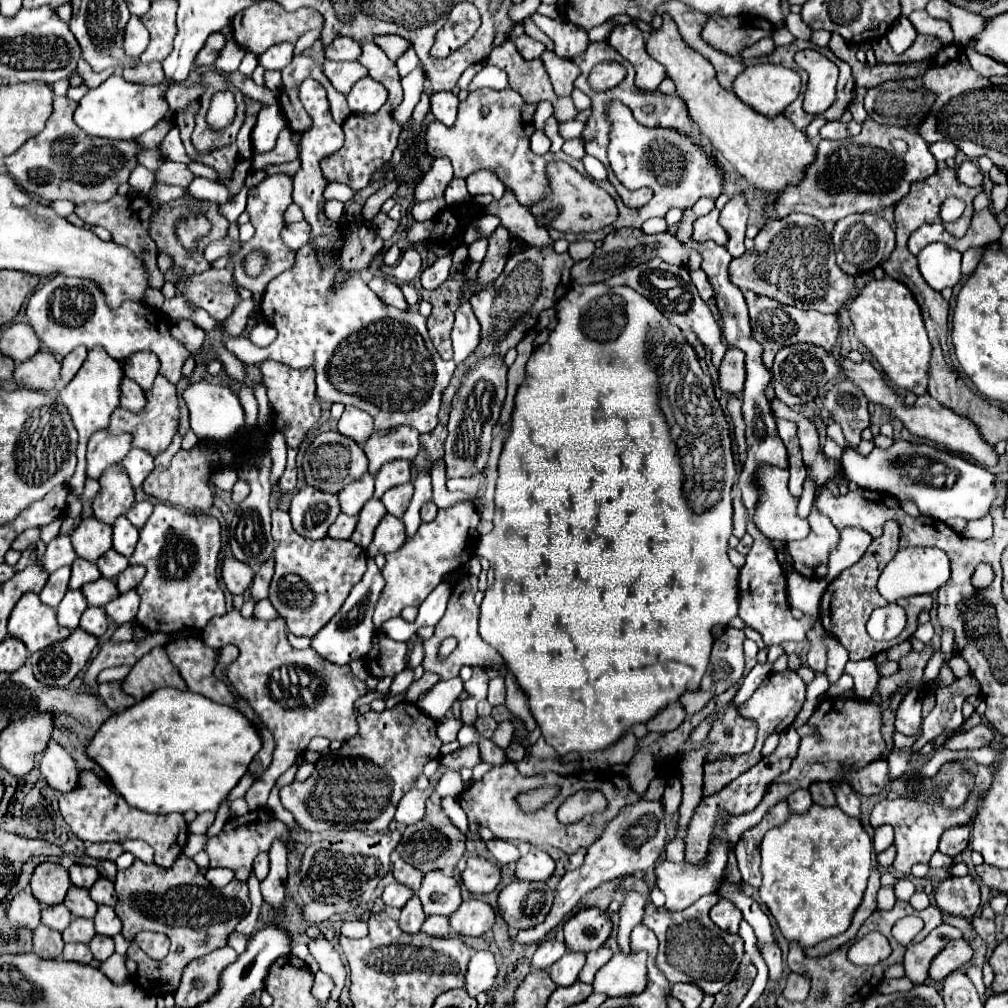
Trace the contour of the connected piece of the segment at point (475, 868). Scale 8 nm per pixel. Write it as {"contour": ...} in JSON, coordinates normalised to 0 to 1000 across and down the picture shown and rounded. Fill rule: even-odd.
{"contour":[[[465,850],[463,860],[457,866],[459,878],[469,886],[469,888],[481,888],[487,886],[495,874],[497,874],[497,864],[491,856],[487,856],[481,850]]]}

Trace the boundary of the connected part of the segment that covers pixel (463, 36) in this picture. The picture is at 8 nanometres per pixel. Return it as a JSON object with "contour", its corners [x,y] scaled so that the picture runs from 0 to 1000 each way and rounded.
{"contour":[[[457,1],[449,7],[443,23],[436,29],[432,35],[432,42],[428,48],[427,55],[431,59],[439,59],[459,47],[467,35],[471,33],[471,25],[475,19],[475,11],[469,3]]]}

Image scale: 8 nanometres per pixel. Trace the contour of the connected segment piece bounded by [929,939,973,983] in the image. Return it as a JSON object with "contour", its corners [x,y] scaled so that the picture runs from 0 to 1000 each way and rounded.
{"contour":[[[943,932],[924,953],[922,959],[922,973],[932,975],[936,973],[941,965],[951,961],[953,957],[961,955],[965,943],[957,932]]]}

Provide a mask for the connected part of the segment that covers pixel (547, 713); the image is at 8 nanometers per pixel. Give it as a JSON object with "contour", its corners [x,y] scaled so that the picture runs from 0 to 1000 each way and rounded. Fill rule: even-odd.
{"contour":[[[588,281],[588,283],[568,283],[566,289],[553,301],[553,324],[549,326],[549,330],[545,332],[543,340],[531,344],[529,352],[525,354],[523,362],[521,362],[521,376],[513,386],[511,392],[511,406],[507,412],[507,430],[499,441],[497,453],[495,453],[495,473],[493,473],[493,485],[491,485],[491,515],[489,515],[489,527],[481,533],[475,535],[473,539],[473,551],[485,555],[485,559],[489,561],[489,568],[491,568],[491,578],[481,586],[481,594],[477,598],[477,612],[475,612],[475,630],[481,638],[485,638],[487,642],[491,642],[495,646],[495,650],[501,654],[505,666],[511,670],[515,682],[525,689],[525,701],[527,707],[531,711],[531,715],[537,721],[537,727],[541,731],[541,735],[551,741],[553,747],[561,749],[561,747],[588,747],[588,745],[598,745],[604,739],[608,739],[628,717],[640,717],[642,713],[646,713],[654,703],[658,703],[662,697],[672,695],[672,691],[680,686],[689,686],[695,678],[695,672],[699,670],[701,658],[703,658],[703,648],[705,648],[705,638],[707,638],[707,630],[705,630],[705,622],[711,618],[717,618],[717,622],[721,622],[725,618],[725,614],[729,614],[733,604],[733,582],[732,571],[733,564],[725,561],[723,553],[721,553],[721,537],[725,533],[727,527],[727,503],[725,503],[725,483],[729,481],[729,473],[731,473],[731,463],[725,451],[725,428],[721,428],[721,416],[719,416],[719,408],[715,406],[711,394],[709,394],[709,386],[707,386],[707,376],[703,372],[697,372],[697,366],[693,362],[691,350],[689,346],[682,340],[682,336],[678,334],[678,330],[674,328],[674,324],[666,322],[662,318],[660,313],[656,313],[656,309],[642,299],[638,293],[634,293],[632,289],[628,289],[626,285],[602,285],[598,281]]]}

